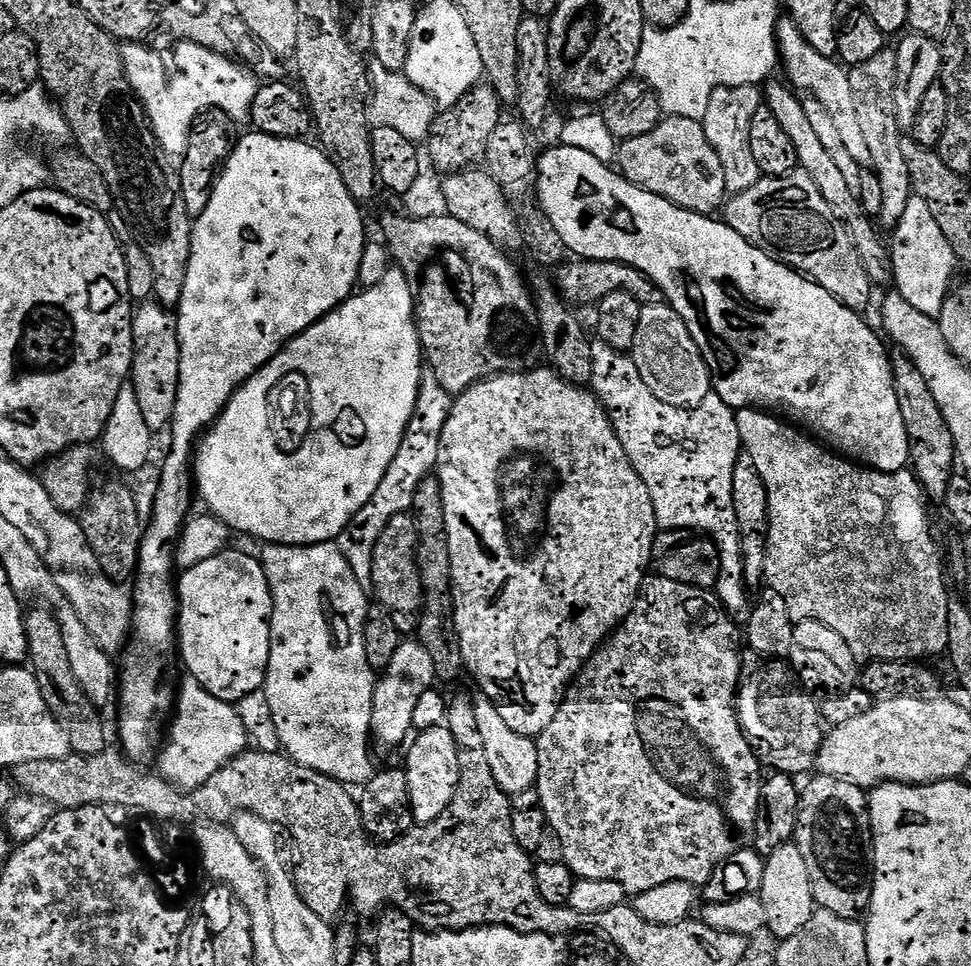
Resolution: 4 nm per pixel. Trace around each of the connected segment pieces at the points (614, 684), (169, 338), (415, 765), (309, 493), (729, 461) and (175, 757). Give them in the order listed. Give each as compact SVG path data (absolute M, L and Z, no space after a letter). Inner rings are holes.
M655 574L645 575L640 591L636 593L624 619L593 652L591 660L580 669L565 691L554 718L548 723L546 730L535 737L538 774L534 791L538 794L544 816L548 819L551 835L560 846L563 863L567 864L573 877L616 882L628 894L654 890L654 886L666 886L666 882L690 882L693 886L703 886L710 878L713 868L717 868L725 860L733 859L741 851L740 831L744 824L753 823L754 813L758 808L757 801L753 799L754 785L757 783L756 775L762 772L762 765L748 745L748 739L734 715L734 697L740 682L741 665L738 660L736 664L735 650L728 648L730 620L719 607L707 608L700 596L703 595L699 588L670 582L670 578Z
M141 303L131 319L134 355L130 361L130 388L138 400L138 410L142 410L142 418L146 418L146 426L153 434L159 433L159 428L167 429L172 419L172 411L176 405L176 391L180 377L180 345L173 340L172 320L159 303Z
M447 727L428 728L416 737L416 741L413 739L407 745L408 761L402 764L402 771L406 781L406 804L410 809L411 819L421 825L434 822L434 818L438 818L438 814L442 814L442 810L446 810L446 806L452 801L456 782L460 777L460 757L458 745Z
M392 266L389 267L386 278L382 278L382 282L378 282L378 286L366 288L365 293L360 296L360 300L352 300L352 304L348 304L348 308L344 308L344 312L336 312L336 316L324 320L324 324L320 324L320 328L312 328L312 332L307 332L304 340L296 340L296 344L292 344L292 348L279 349L267 363L272 372L277 370L288 372L288 368L304 368L304 372L308 372L308 380L312 380L312 400L316 400L316 428L312 428L312 440L308 440L308 448L304 448L304 452L300 452L300 456L292 456L292 460L284 460L284 456L276 456L276 452L272 452L272 444L268 444L268 432L264 432L264 420L267 414L252 412L252 408L248 408L248 412L244 412L244 404L252 404L252 392L256 392L256 388L248 388L248 392L237 388L236 393L229 398L227 406L217 416L216 423L207 429L206 435L199 441L194 452L194 488L199 499L200 496L204 499L204 504L208 507L205 509L233 533L241 532L244 536L253 536L254 539L260 540L259 542L264 544L327 544L335 541L340 533L351 524L352 519L358 514L358 510L362 510L362 506L366 506L366 502L370 502L374 490L378 490L378 482L382 482L390 462L394 462L394 458L398 454L400 443L404 441L414 419L416 400L420 397L420 381L422 379L420 364L422 368L422 349L420 338L416 335L412 288L408 285L408 279L404 277L403 272Z
M599 342L592 344L590 388L605 410L615 443L620 443L624 451L623 459L636 471L648 491L656 515L655 527L660 530L691 530L697 534L715 533L731 505L734 466L742 456L736 412L715 394L709 394L697 408L690 409L658 402L658 398L650 394L646 382L642 382L631 355Z
M188 682L180 696L178 692L174 704L176 721L172 724L168 745L164 748L163 775L176 776L175 783L181 789L191 790L202 786L202 782L206 782L218 770L222 770L222 766L245 751L249 747L248 736L244 733L244 724L236 711L233 705L214 698L199 684Z

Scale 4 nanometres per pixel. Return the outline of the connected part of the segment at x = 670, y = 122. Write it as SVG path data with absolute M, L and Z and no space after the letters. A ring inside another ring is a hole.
M669 116L661 119L650 130L641 136L623 141L620 147L620 175L631 184L645 188L648 192L658 194L691 212L712 214L721 207L720 192L712 185L708 172L704 169L704 152L708 139L701 121Z

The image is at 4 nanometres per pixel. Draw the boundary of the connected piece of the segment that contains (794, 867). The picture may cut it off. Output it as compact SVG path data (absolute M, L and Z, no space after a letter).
M781 846L771 853L764 861L764 871L759 873L758 876L758 895L760 898L760 905L764 911L764 923L767 931L773 932L776 935L777 941L790 938L794 934L806 927L806 925L813 923L814 915L817 911L816 900L812 896L812 887L810 886L810 878L808 877L808 871L804 865L804 860L801 858L800 853L796 851L792 846Z

